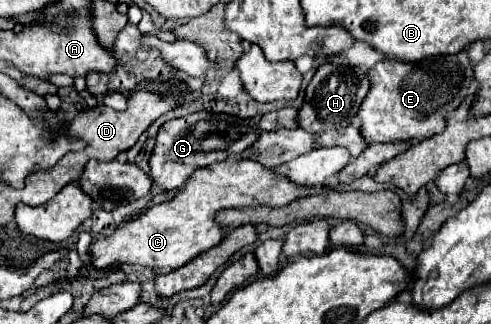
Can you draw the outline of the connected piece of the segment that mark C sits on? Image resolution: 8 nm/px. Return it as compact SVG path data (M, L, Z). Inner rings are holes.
M242 159L238 163L214 163L210 167L194 171L182 191L172 201L150 207L146 213L124 223L116 229L114 235L94 241L92 265L98 269L116 265L116 263L138 263L156 267L160 271L170 271L186 265L190 259L218 245L226 229L218 223L216 213L228 207L254 207L254 205L272 205L282 207L292 203L298 197L310 195L310 187L294 187L288 179L278 179L274 169L264 169L254 159ZM270 195L296 195L296 197L270 197Z

